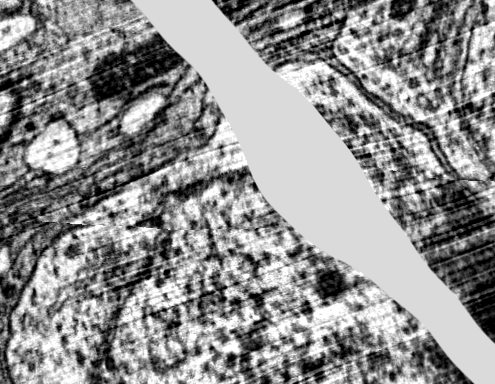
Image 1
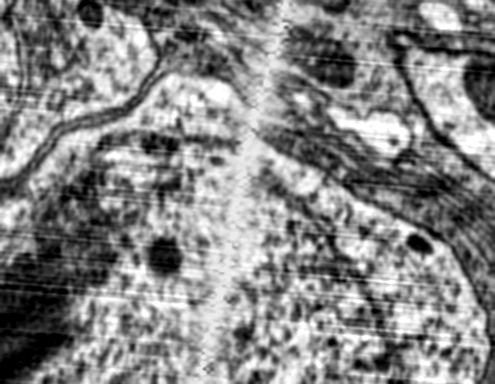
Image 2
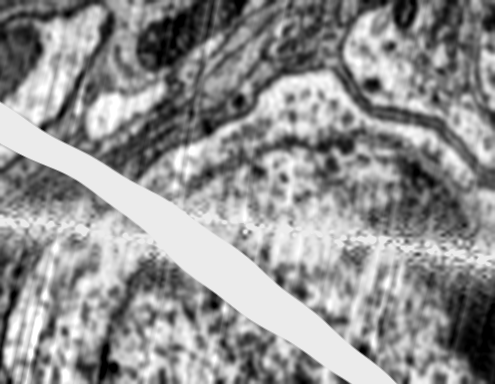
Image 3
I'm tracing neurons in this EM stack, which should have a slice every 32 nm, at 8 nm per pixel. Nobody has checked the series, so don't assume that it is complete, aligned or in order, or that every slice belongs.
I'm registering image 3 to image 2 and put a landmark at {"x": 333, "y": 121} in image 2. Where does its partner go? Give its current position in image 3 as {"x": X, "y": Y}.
{"x": 158, "y": 101}

